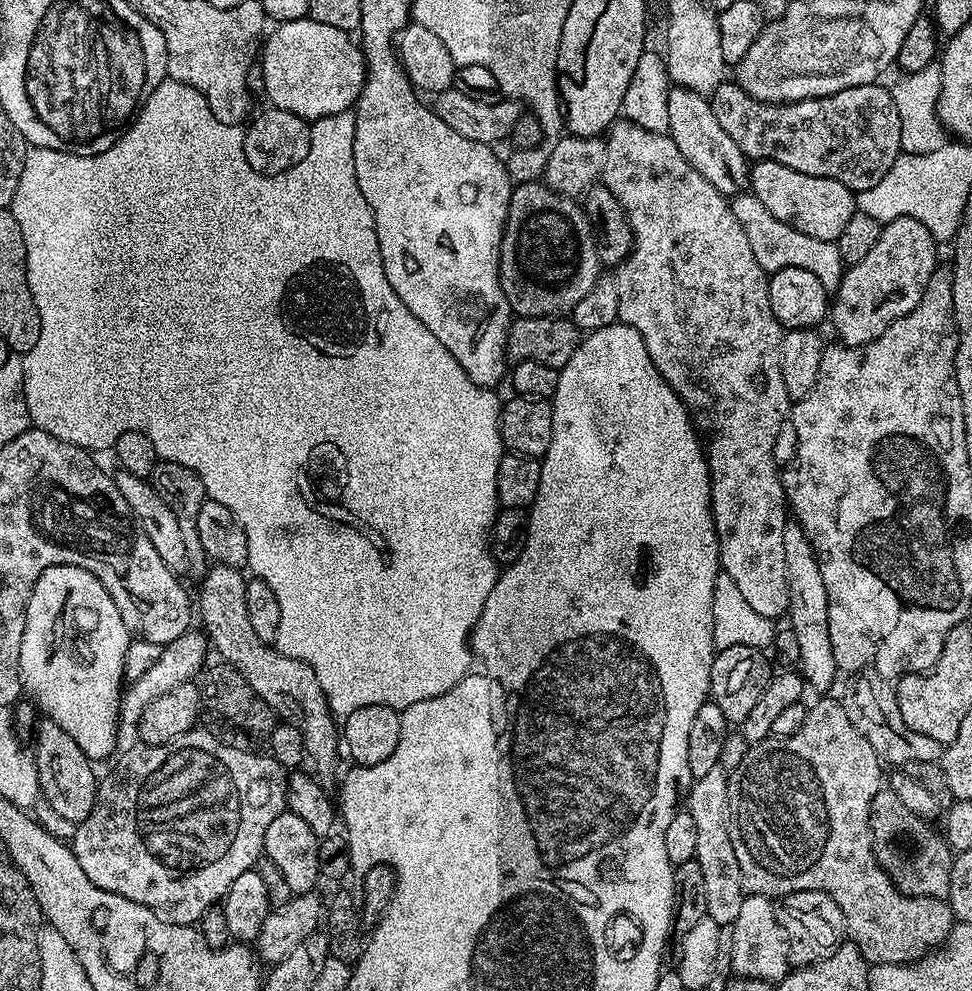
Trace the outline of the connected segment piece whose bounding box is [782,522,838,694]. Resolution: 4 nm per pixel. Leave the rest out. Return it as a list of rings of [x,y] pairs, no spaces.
[[[789,522],[782,530],[782,546],[786,549],[786,582],[788,583],[787,623],[798,638],[801,658],[798,671],[804,677],[809,689],[817,688],[824,694],[838,677],[834,662],[834,646],[830,646],[830,614],[828,613],[828,595],[826,582],[822,582],[822,570],[818,570],[816,551],[806,538],[802,526]]]

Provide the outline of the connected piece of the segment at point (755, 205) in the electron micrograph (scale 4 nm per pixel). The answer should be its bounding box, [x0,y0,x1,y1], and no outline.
[731,194,846,294]

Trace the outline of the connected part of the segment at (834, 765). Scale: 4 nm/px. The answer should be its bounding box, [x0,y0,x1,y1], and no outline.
[728,698,954,965]

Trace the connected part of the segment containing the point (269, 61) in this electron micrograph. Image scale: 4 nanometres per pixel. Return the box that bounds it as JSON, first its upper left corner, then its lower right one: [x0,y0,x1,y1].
[258,18,366,122]

